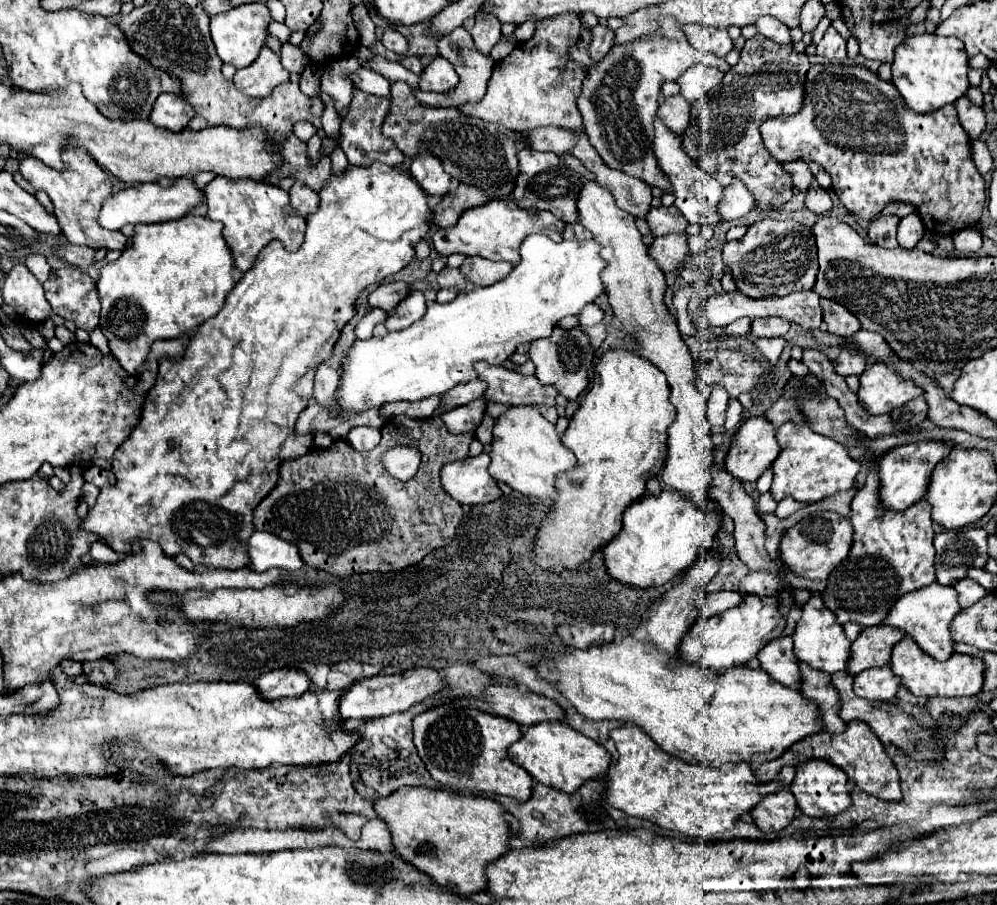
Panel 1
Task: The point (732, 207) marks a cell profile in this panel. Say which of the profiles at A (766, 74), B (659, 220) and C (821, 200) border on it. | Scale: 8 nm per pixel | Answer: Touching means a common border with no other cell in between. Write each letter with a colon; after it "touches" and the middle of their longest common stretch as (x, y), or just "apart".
A: touches (746, 189)
B: apart
C: apart

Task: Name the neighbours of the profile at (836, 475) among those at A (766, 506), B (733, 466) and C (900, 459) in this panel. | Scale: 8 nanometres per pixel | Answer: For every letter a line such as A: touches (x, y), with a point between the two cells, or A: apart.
A: touches (773, 497)
B: touches (777, 444)
C: apart

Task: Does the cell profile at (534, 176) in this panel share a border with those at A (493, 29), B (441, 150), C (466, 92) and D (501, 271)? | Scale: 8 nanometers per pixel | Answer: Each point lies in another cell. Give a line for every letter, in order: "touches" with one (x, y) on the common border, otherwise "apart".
A: apart
B: touches (518, 169)
C: apart
D: apart

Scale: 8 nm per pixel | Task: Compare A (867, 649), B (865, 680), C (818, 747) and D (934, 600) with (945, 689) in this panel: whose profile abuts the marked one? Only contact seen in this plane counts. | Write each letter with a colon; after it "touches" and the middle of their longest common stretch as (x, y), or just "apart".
A: touches (893, 648)
B: touches (895, 674)
C: apart
D: touches (927, 652)

